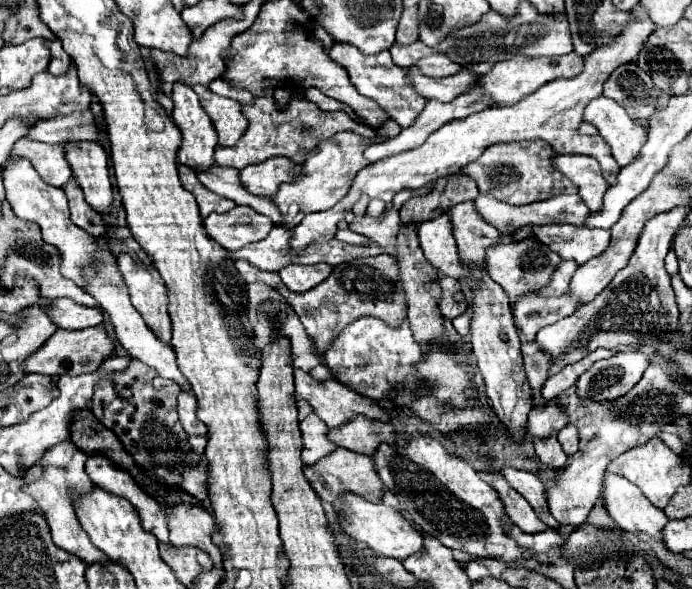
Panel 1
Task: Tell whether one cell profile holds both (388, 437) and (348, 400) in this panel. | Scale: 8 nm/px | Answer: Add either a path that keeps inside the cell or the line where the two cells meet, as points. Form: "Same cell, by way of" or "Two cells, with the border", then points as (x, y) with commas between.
Two cells, with the border (329, 429), (335, 429), (340, 425), (344, 425), (344, 423), (350, 421), (357, 414), (389, 422)

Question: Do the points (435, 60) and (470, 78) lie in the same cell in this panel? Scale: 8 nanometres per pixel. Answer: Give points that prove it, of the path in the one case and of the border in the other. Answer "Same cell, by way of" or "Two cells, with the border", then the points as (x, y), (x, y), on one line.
Two cells, with the border (415, 66), (424, 75), (435, 78), (449, 77), (455, 75), (456, 73), (463, 71), (463, 68)

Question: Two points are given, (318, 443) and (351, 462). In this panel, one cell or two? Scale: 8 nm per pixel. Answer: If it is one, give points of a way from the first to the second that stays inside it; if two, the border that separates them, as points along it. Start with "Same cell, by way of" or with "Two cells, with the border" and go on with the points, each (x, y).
Two cells, with the border (305, 466), (316, 464), (316, 461), (319, 461), (320, 459), (322, 459), (322, 457), (328, 455), (328, 453), (334, 451), (334, 449), (337, 446)

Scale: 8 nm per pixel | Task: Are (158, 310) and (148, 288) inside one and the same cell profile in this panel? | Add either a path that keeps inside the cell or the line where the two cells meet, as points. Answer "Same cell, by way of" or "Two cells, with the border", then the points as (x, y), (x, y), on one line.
Same cell, by way of (153, 300)

